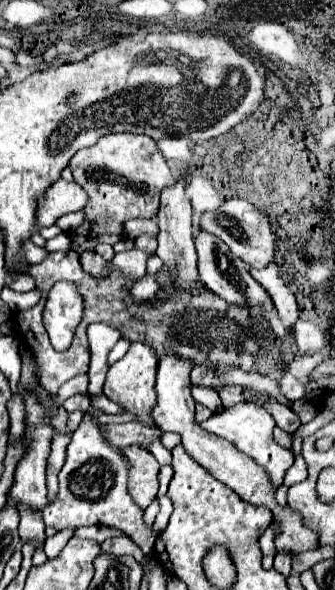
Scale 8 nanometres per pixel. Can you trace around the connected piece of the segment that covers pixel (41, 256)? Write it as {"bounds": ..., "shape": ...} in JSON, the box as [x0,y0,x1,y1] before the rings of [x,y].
{"bounds":[23,240,49,264],"shape":[[[29,240],[23,242],[23,250],[25,250],[25,256],[27,256],[29,264],[39,264],[39,262],[43,262],[49,256],[49,252],[45,248],[39,248],[39,246],[35,246]]]}

